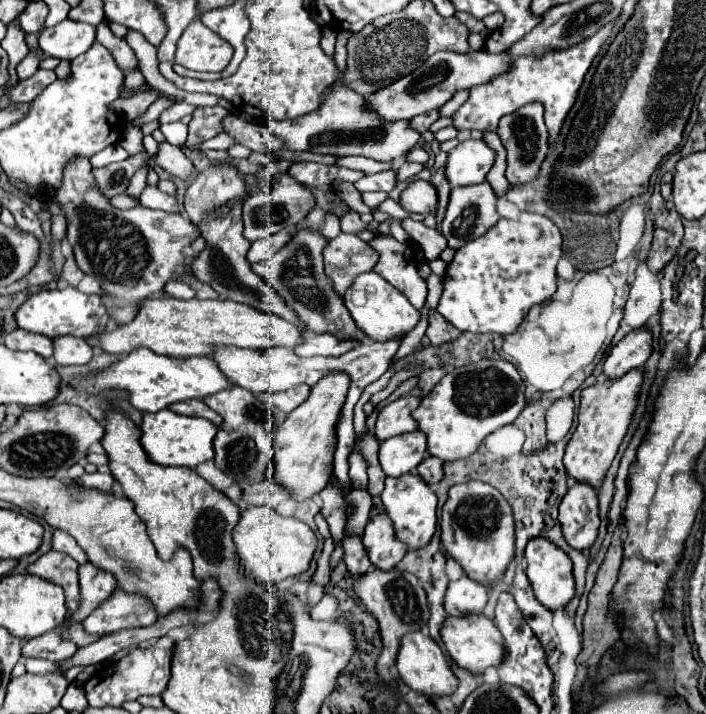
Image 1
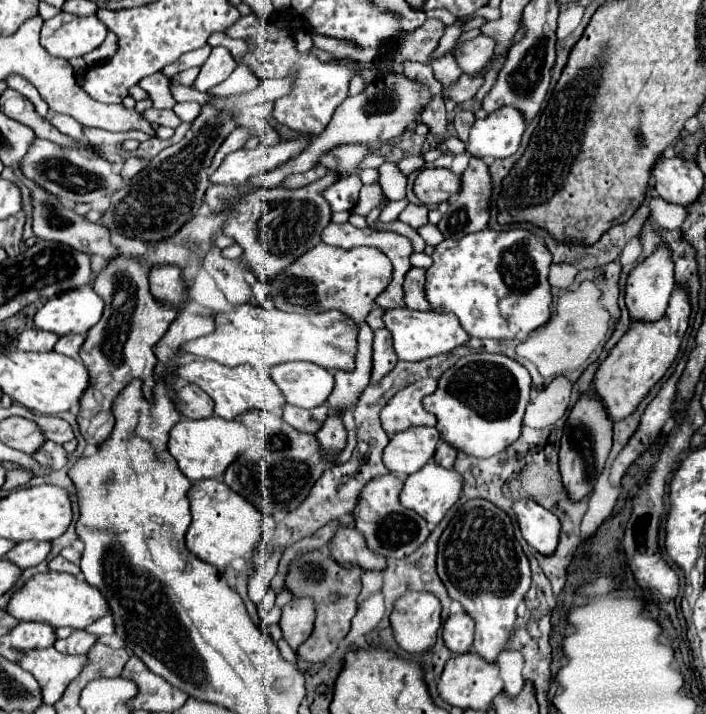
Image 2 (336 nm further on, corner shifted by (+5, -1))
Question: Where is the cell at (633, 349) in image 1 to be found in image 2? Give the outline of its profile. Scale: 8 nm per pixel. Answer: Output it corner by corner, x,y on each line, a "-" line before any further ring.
659,245
647,259
635,265
635,269
627,277
625,285
625,303
631,313
631,319
643,319
643,321
657,321
663,317
671,291
675,289
675,277
673,277
673,261
671,251
665,245

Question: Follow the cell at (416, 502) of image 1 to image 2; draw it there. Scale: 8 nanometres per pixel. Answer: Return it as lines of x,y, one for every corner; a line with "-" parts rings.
429,461
421,471
407,477
401,503
417,511
425,521
439,523
445,513
459,501
463,477
453,469
443,469

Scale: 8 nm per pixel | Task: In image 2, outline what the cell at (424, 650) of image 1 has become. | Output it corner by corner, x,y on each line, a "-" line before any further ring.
411,591
395,601
393,635
407,653
423,653
435,645
441,627
441,603
433,593

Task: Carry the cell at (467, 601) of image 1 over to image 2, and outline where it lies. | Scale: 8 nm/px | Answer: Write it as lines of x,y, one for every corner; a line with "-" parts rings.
467,613
451,615
443,625
445,647
453,653
469,653
473,641
473,621

